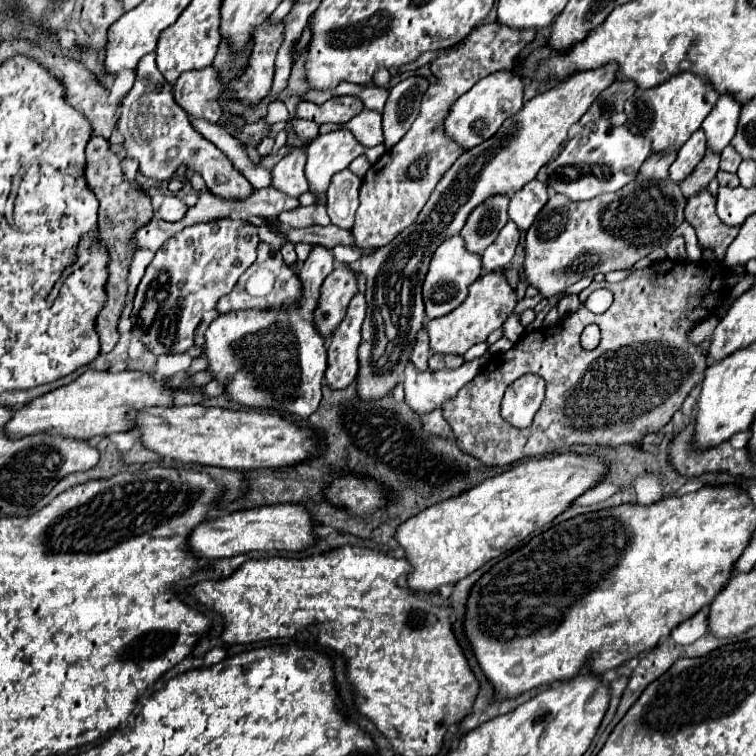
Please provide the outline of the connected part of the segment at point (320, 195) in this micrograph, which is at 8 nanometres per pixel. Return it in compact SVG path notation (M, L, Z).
M340 129L340 131L330 131L330 133L324 133L324 135L318 135L306 147L306 155L308 155L308 161L306 161L306 179L308 179L308 185L310 185L308 191L316 197L316 205L324 205L326 203L326 189L328 189L334 173L344 171L352 163L352 159L356 159L358 155L365 154L369 157L369 161L373 165L385 152L384 144L372 148L360 145L348 129Z

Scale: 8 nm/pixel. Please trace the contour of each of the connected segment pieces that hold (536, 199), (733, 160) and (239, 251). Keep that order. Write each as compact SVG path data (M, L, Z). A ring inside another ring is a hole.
M534 179L510 197L508 217L518 225L518 229L528 229L546 201L548 201L546 185Z
M728 145L722 153L720 153L720 169L728 171L728 173L736 173L738 167L742 163L742 157Z
M220 219L210 223L198 223L182 229L174 237L170 237L154 255L152 263L146 267L146 273L138 285L132 309L132 335L138 337L148 351L154 355L180 355L186 353L194 345L194 331L202 321L202 313L206 309L214 309L216 301L230 293L238 281L238 277L254 263L256 247L260 239L256 227L240 221L240 219ZM168 273L168 281L160 283L158 275Z

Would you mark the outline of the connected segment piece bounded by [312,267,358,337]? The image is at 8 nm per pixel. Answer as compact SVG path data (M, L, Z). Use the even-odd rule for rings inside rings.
M334 269L320 287L320 299L314 309L314 327L326 337L330 335L344 319L350 299L358 293L356 277L348 269Z

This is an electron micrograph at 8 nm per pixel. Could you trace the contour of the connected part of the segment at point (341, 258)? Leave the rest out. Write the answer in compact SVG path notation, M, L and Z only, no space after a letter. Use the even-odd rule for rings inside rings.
M337 245L332 249L332 252L335 260L337 260L339 263L351 264L358 261L362 255L372 253L374 249L376 248L364 249L358 247Z

